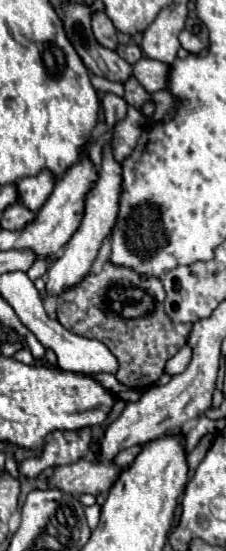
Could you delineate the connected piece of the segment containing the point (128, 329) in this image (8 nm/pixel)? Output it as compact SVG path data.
M110 262L104 266L100 274L88 274L82 284L72 290L66 290L58 296L58 320L60 324L84 338L100 340L110 348L110 352L118 358L120 368L116 378L132 388L146 388L152 386L166 370L166 362L186 344L190 334L190 324L172 324L170 318L164 314L164 288L156 278L140 278L136 272L128 268L116 268Z

